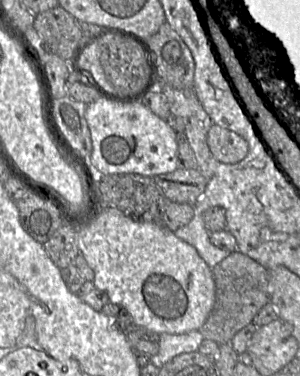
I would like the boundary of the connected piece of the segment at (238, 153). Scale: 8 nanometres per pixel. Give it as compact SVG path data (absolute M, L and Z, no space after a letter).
M218 125L210 127L207 134L207 144L219 163L238 163L248 153L248 143L244 138Z

